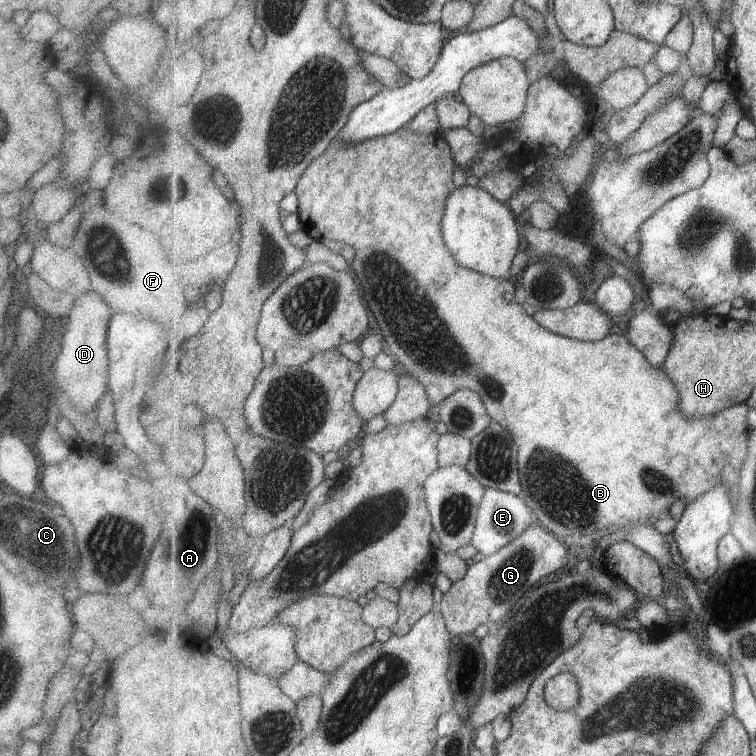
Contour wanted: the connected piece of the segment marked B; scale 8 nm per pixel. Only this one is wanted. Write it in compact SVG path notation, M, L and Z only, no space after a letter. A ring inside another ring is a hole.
M407 126L379 138L371 138L359 144L345 144L341 138L336 137L332 144L310 165L303 173L296 186L296 196L299 202L299 213L303 217L304 230L309 236L323 242L335 240L351 245L357 250L355 258L355 272L358 282L362 287L364 300L373 318L380 328L380 332L387 343L387 353L392 354L395 365L404 372L415 376L425 390L433 405L440 405L443 400L455 394L458 390L472 390L478 392L485 402L489 414L494 421L499 422L503 428L505 424L511 426L511 433L517 442L521 444L519 450L519 470L521 470L521 482L525 490L525 500L529 502L529 508L533 514L537 514L537 522L548 530L558 535L561 539L565 534L573 534L573 539L580 536L589 536L608 526L629 528L634 524L639 526L651 526L648 520L658 520L660 514L669 512L673 502L684 498L686 506L701 498L705 492L709 492L715 484L721 480L729 486L733 506L737 508L741 498L740 476L741 468L745 466L745 460L749 456L749 441L752 440L751 426L749 424L750 406L745 402L721 410L715 416L707 418L685 418L681 414L681 392L669 378L664 366L653 366L652 362L630 339L623 335L609 334L605 340L580 341L561 334L553 334L551 330L545 330L539 322L515 301L515 290L518 282L514 279L491 278L487 274L481 274L477 270L469 270L453 258L453 252L445 244L444 231L441 230L441 220L445 218L445 202L447 198L457 190L453 184L453 170L457 166L456 155L443 134L438 132L431 134L413 133Z

